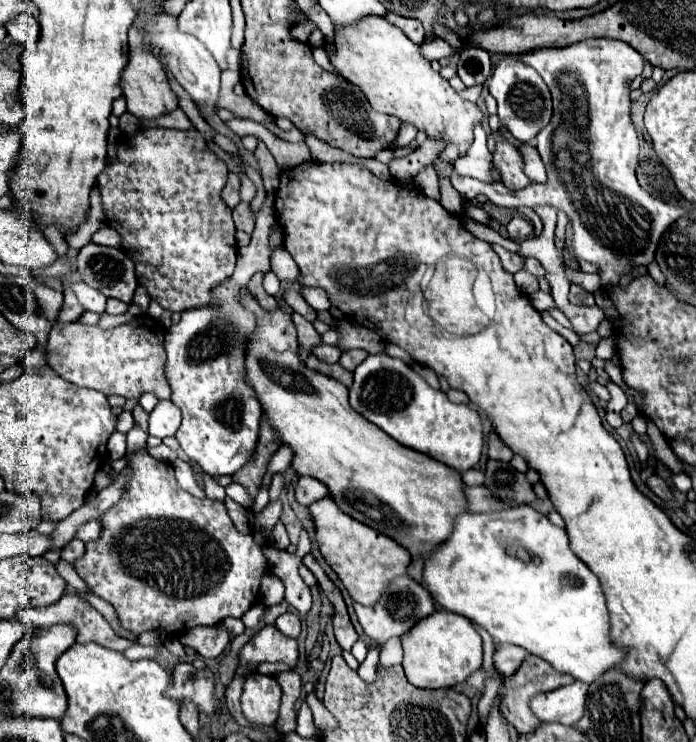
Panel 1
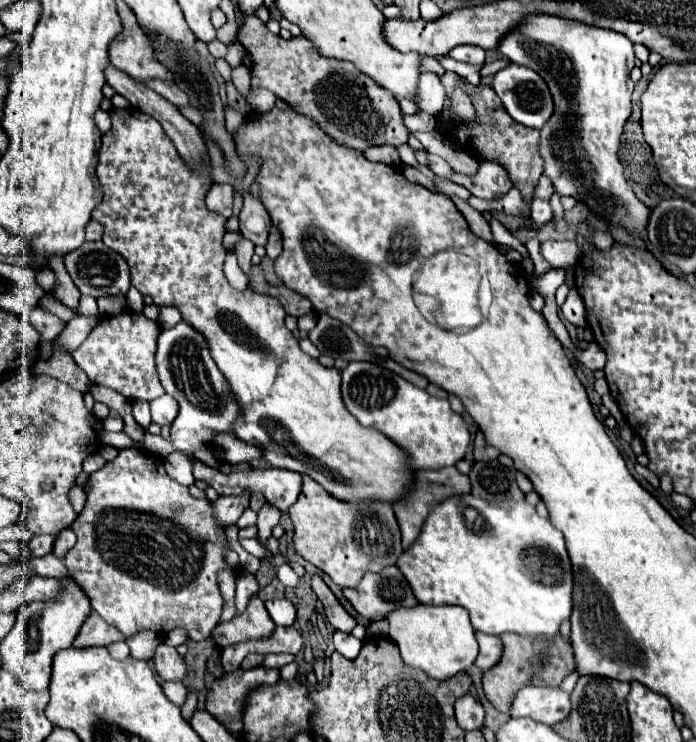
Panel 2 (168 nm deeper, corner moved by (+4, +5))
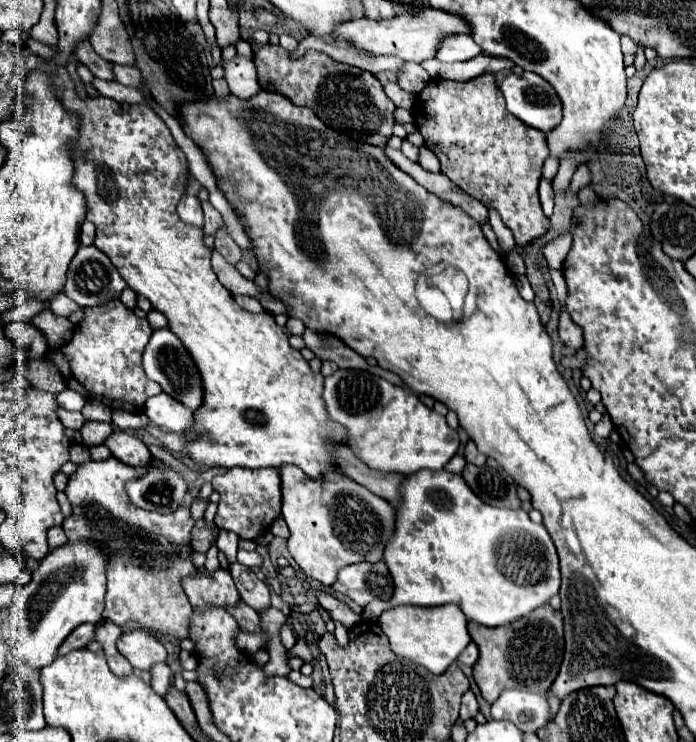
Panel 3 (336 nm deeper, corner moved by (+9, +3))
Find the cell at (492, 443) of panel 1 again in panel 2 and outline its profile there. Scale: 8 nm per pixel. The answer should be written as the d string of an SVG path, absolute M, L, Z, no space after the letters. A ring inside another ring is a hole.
M479 431L479 433L475 435L473 455L475 455L475 459L477 459L477 461L495 461L495 459L499 457L499 451L497 451L495 447L491 447L491 445L485 441L483 433Z

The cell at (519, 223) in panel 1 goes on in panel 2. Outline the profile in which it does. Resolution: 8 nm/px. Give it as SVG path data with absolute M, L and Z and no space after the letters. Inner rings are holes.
M535 199L533 203L533 209L531 209L531 223L533 223L533 229L541 229L545 223L549 223L553 219L553 213L551 213L551 207L549 207L549 201L539 201Z

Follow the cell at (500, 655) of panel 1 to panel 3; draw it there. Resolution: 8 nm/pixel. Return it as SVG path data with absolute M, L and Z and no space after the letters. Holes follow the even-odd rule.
M470 643L470 645L460 653L460 657L458 657L458 661L464 663L464 665L474 665L476 659L478 659L478 647L476 647L476 643Z

